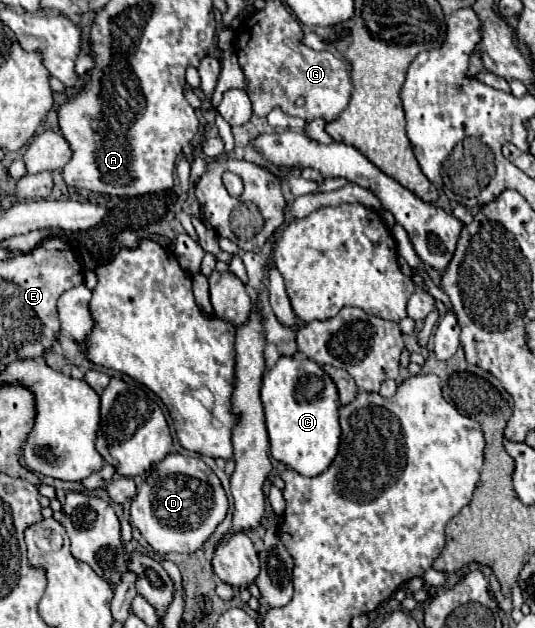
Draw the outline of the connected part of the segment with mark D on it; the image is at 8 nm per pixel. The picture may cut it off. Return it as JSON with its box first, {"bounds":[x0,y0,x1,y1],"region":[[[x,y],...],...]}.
{"bounds":[130,453,228,555],"region":[[[168,453],[146,477],[144,485],[140,487],[136,499],[132,501],[130,517],[132,523],[138,527],[138,531],[144,535],[144,539],[152,545],[152,549],[158,555],[176,551],[176,553],[194,553],[204,545],[204,541],[214,533],[216,525],[226,517],[228,511],[228,499],[220,485],[220,479],[214,475],[214,471],[200,459],[192,455],[180,455],[180,453]]]}

